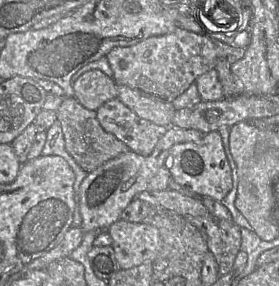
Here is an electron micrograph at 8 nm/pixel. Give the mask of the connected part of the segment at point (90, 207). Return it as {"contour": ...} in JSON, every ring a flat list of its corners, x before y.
{"contour":[[168,127,149,156,141,156,131,150,104,163,87,173,80,186,81,229,87,233,107,228,120,220,125,207,143,191,163,191,170,184,170,150,173,145,198,141,202,137,198,130]]}

